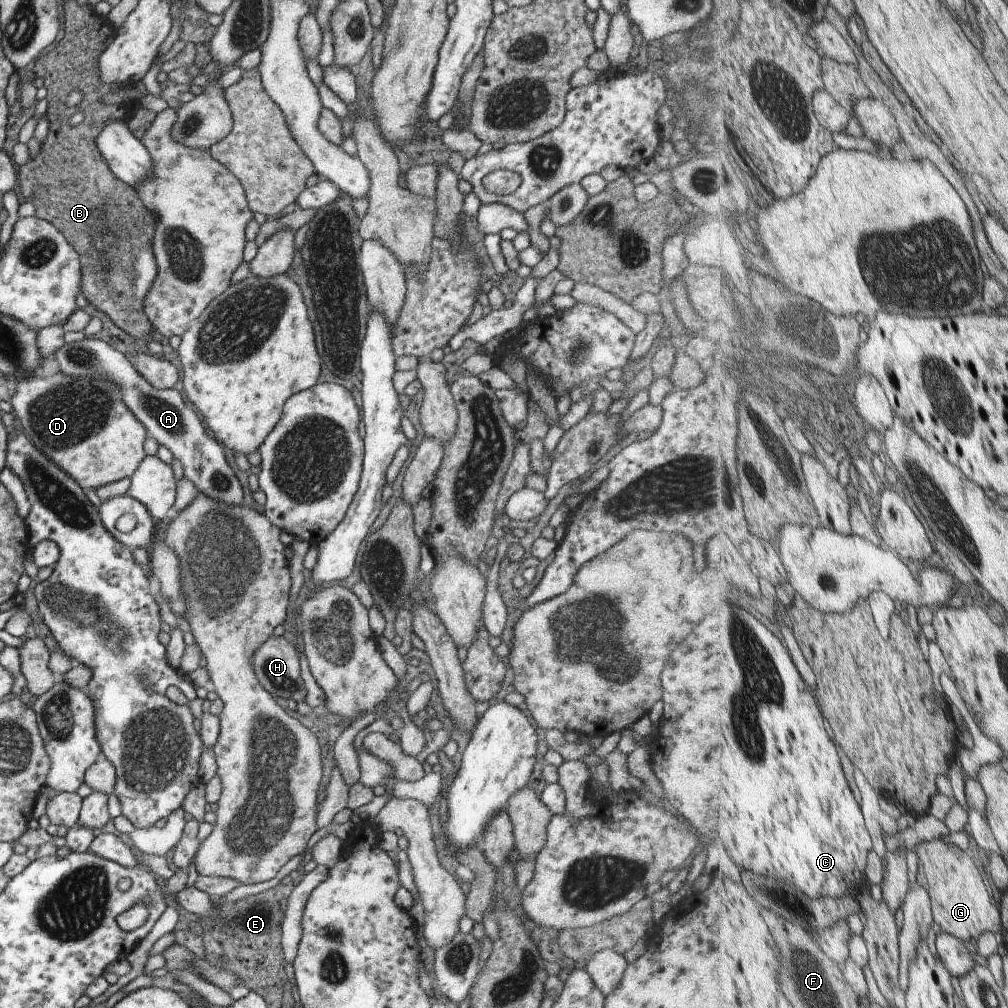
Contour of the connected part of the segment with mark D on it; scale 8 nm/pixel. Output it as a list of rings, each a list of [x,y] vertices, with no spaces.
[[[61,372],[48,376],[31,374],[16,381],[15,394],[8,400],[16,417],[17,427],[24,432],[27,440],[47,456],[57,468],[61,468],[71,480],[83,490],[97,490],[100,486],[130,478],[139,462],[143,460],[143,441],[146,430],[143,425],[125,408],[121,400],[119,386],[107,382],[105,378],[85,376],[65,376]]]

